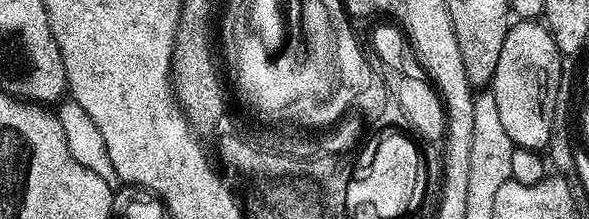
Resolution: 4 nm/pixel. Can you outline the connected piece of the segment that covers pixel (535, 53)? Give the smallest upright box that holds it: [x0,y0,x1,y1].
[491,19,563,151]

